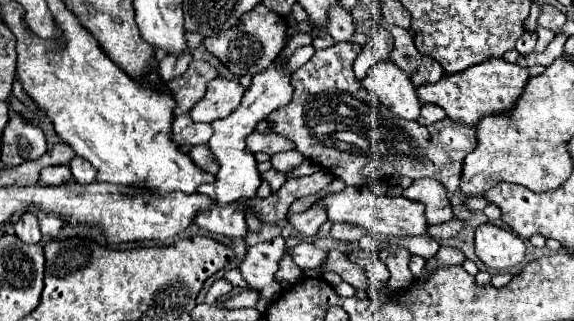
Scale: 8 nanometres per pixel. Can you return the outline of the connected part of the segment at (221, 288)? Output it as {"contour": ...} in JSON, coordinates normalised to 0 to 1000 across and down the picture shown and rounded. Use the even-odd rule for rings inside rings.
{"contour":[[[380,869],[380,875],[369,882],[369,894],[366,894],[362,919],[359,919],[359,938],[373,950],[373,944],[376,944],[387,919],[394,919],[397,907],[404,907],[404,888],[401,888],[394,869]]]}

